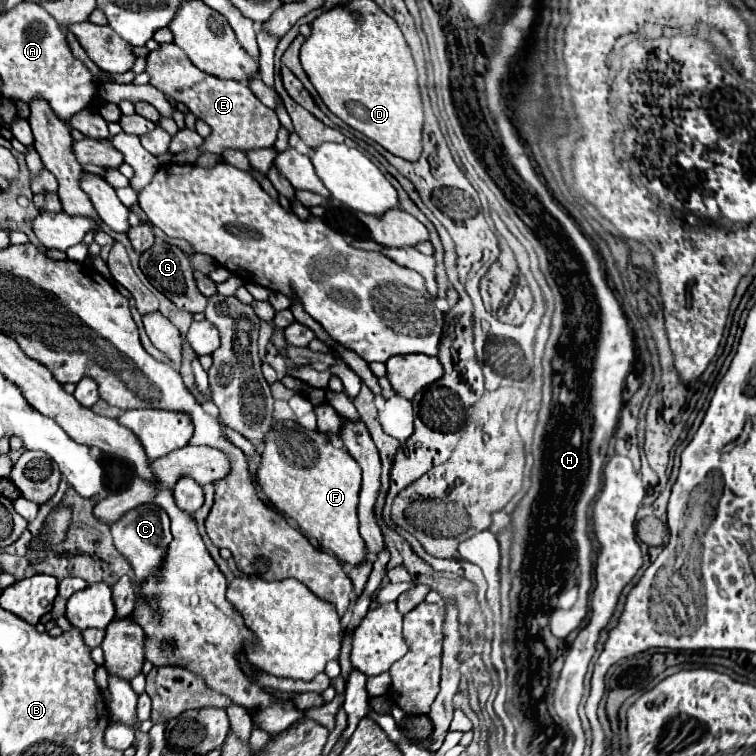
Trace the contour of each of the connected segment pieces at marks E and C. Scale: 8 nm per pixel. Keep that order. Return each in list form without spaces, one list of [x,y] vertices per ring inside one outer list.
[[[160,44],[158,50],[152,50],[146,56],[146,74],[150,76],[150,86],[158,88],[164,96],[172,96],[176,102],[182,102],[196,118],[202,118],[212,128],[212,134],[204,140],[200,150],[174,156],[174,164],[194,164],[204,152],[222,154],[224,148],[248,152],[270,148],[276,142],[280,120],[272,108],[264,106],[246,84],[238,84],[236,80],[218,80],[216,76],[202,72],[176,44]]]
[[[150,502],[150,504],[142,504],[142,508],[134,508],[132,512],[126,512],[110,528],[112,528],[114,546],[118,548],[118,552],[122,552],[128,558],[128,562],[134,568],[136,591],[140,594],[140,582],[160,566],[164,552],[172,540],[170,518],[166,516],[166,512],[162,512],[156,504]]]

